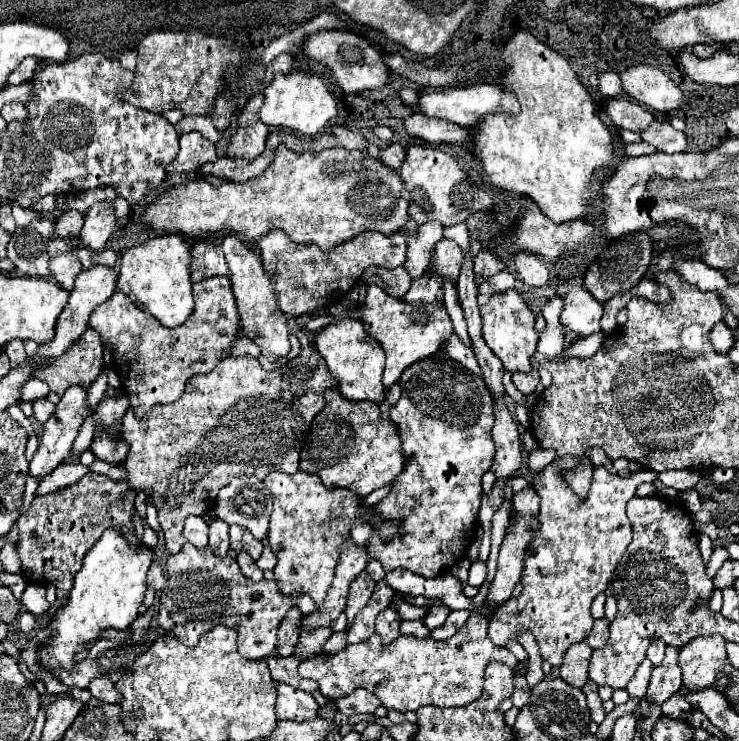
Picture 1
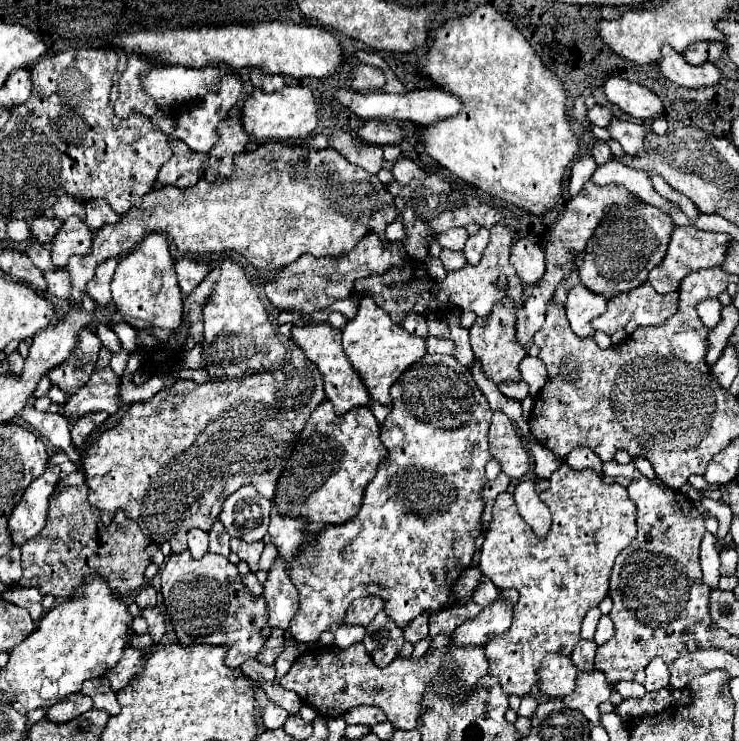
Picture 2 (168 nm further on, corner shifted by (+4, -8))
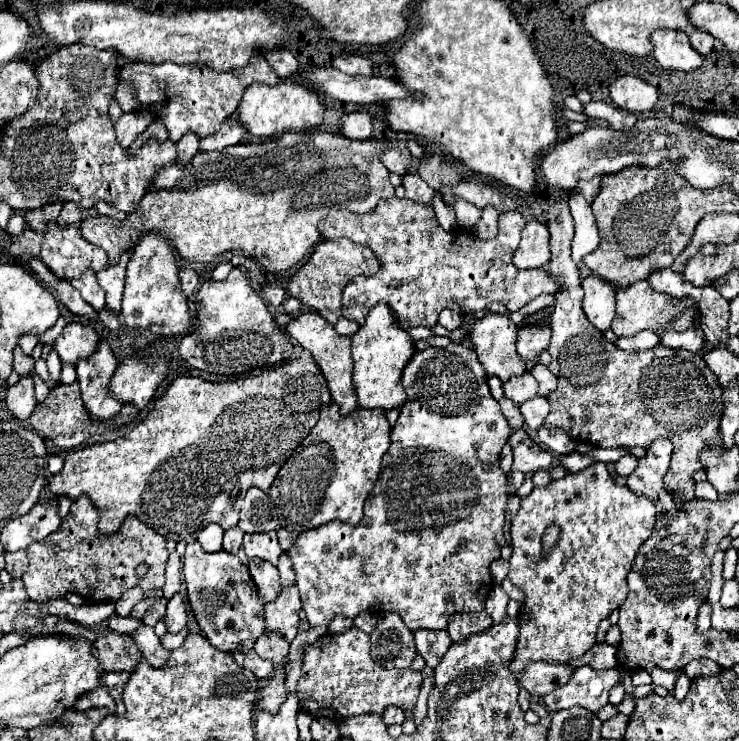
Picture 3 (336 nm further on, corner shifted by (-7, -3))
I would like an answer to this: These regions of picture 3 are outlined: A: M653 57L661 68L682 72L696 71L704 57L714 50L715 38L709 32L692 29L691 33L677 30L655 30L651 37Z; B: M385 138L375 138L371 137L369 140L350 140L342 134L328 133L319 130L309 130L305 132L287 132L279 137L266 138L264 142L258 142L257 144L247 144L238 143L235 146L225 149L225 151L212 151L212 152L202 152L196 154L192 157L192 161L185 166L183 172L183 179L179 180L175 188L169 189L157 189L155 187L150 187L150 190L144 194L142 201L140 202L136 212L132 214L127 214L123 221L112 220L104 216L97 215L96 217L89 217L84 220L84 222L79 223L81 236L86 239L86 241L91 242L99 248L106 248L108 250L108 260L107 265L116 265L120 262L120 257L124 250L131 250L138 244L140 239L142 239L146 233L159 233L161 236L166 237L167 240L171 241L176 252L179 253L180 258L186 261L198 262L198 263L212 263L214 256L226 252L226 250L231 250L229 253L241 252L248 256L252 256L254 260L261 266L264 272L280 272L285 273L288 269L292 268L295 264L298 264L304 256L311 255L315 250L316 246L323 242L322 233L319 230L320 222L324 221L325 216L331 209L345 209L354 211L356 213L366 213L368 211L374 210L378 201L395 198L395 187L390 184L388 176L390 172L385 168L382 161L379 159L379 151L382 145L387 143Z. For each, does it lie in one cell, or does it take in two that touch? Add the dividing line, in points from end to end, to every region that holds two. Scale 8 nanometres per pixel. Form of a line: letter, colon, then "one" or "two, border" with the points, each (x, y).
A: two, border (689, 33), (689, 43), (703, 57)
B: one

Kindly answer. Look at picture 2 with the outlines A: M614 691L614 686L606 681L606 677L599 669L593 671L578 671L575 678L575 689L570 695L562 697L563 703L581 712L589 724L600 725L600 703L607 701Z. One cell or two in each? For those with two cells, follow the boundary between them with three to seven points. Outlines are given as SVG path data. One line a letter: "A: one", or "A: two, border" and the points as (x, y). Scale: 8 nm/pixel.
A: one

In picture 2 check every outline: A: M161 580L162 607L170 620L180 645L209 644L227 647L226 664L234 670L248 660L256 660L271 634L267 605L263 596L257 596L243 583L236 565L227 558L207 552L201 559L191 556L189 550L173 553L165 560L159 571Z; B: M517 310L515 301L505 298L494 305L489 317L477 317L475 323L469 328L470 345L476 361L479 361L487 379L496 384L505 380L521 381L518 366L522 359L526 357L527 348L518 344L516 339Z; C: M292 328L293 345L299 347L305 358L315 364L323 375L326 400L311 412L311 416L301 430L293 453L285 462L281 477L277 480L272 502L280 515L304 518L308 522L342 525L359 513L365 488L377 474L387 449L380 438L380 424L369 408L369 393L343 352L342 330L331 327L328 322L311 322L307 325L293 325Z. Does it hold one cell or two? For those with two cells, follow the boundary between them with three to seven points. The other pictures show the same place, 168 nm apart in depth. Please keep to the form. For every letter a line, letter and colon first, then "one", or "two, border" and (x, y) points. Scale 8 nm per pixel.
A: one
B: one
C: two, border (326, 400), (330, 402), (336, 414), (342, 414), (360, 404), (368, 404)

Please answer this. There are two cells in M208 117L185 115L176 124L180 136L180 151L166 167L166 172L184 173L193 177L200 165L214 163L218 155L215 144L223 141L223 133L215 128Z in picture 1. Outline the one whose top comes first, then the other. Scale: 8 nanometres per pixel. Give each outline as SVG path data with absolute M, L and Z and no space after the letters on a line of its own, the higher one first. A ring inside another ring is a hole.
M185 115L176 124L177 134L181 136L192 131L198 131L198 133L201 133L203 137L206 137L206 139L209 139L214 144L219 143L225 137L223 137L221 130L218 131L211 122L208 117L203 117L203 115Z
M192 131L180 136L180 151L166 167L166 172L184 173L193 177L200 165L214 163L218 155L215 144L198 131Z

